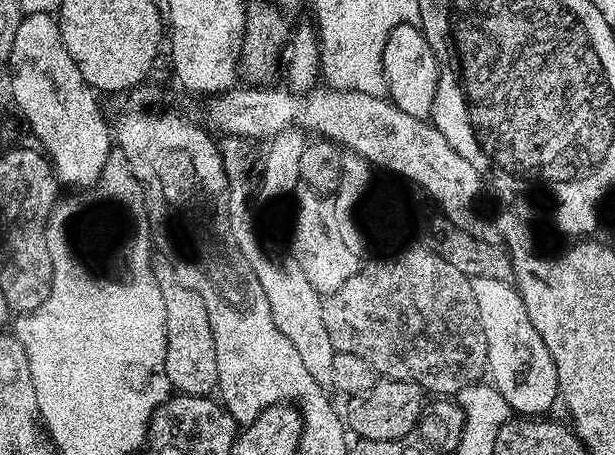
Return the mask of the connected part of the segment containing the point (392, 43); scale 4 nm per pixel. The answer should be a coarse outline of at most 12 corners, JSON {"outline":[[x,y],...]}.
{"outline":[[401,23],[384,45],[390,102],[429,120],[438,62],[421,26]]}

